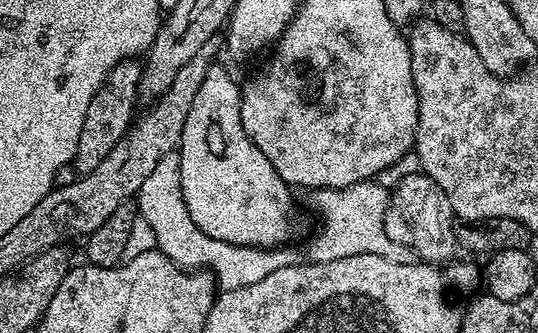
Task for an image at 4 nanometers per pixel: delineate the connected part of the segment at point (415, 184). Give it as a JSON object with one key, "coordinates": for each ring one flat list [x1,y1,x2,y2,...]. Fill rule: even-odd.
{"coordinates":[[423,170,406,174,406,178,391,189,386,210,386,234,390,234,394,242,402,242,402,246,410,249,421,261,440,266,455,257,452,255,456,252,456,244,458,248,458,232,456,236,452,223,450,198,446,198,442,186]]}

